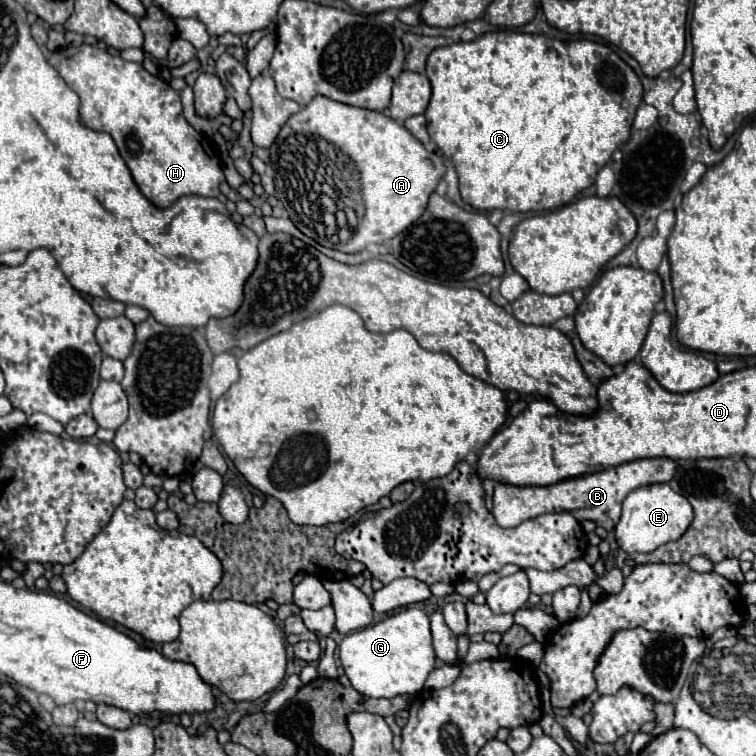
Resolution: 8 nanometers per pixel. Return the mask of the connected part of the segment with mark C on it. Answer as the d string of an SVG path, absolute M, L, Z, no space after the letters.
M492 31L476 37L470 43L454 43L448 47L438 47L430 53L426 63L426 77L432 85L432 99L430 99L430 117L426 115L428 127L430 127L430 139L438 145L438 149L454 163L458 177L460 177L460 193L466 205L470 205L476 211L514 211L514 213L526 213L526 211L548 211L556 209L560 205L570 203L580 191L588 189L592 181L596 179L596 173L610 163L612 153L628 141L630 127L636 115L636 109L642 103L642 83L638 75L606 45L578 39L578 41L560 41L550 39L544 35L528 35L528 33L516 33L516 31Z

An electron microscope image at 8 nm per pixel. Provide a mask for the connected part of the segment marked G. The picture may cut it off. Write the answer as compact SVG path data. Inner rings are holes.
M416 605L401 608L372 627L346 635L338 651L350 685L360 695L372 699L392 699L398 695L418 693L436 665L430 621L428 615Z

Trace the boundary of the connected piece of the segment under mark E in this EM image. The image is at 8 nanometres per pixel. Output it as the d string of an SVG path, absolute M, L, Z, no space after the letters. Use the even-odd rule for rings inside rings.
M654 483L640 487L632 491L622 505L622 517L616 525L616 543L628 555L650 553L664 543L680 539L686 533L688 525L692 523L692 517L694 513L688 499L672 491L668 483Z

